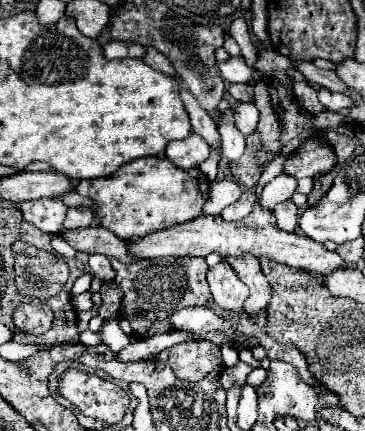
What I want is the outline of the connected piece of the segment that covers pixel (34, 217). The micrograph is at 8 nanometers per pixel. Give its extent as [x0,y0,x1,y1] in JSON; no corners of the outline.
[20,199,68,235]

